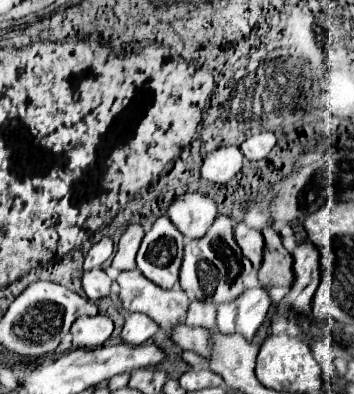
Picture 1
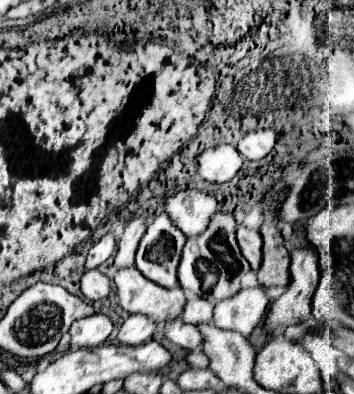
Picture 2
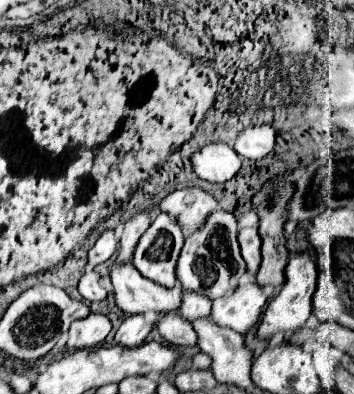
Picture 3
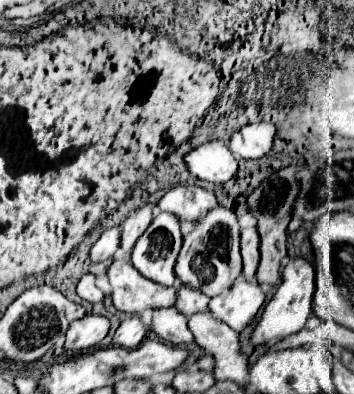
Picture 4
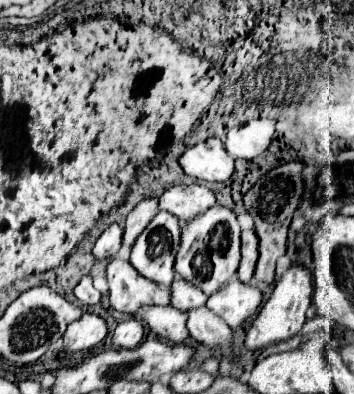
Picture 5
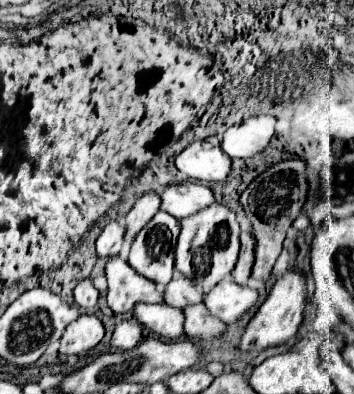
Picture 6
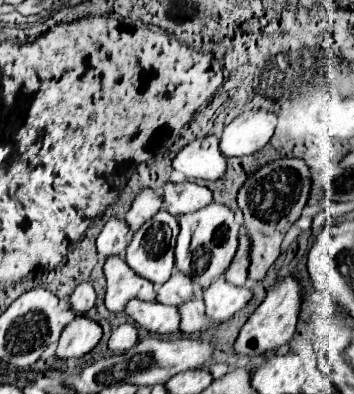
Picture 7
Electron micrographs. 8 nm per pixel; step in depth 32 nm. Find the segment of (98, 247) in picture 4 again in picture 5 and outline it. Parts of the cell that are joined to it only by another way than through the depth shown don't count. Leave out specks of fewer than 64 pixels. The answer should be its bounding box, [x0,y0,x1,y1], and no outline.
[92,224,122,260]

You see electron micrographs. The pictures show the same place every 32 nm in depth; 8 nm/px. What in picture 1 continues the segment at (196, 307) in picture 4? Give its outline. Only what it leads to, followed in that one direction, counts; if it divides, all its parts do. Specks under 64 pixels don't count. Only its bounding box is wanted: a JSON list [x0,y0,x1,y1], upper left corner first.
[186,300,216,330]

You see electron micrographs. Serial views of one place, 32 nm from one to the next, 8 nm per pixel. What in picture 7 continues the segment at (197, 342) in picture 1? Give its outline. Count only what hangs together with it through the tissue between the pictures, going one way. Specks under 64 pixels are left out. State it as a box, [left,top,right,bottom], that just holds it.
[126,300,180,334]

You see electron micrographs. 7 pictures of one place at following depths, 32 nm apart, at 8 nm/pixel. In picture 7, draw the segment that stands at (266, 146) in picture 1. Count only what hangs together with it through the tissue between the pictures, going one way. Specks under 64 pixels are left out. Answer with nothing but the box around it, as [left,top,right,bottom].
[220,110,276,156]

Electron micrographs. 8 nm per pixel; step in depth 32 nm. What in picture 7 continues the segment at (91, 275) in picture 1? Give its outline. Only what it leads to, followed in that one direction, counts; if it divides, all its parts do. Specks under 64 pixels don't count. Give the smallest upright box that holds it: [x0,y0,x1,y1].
[70,282,96,316]

